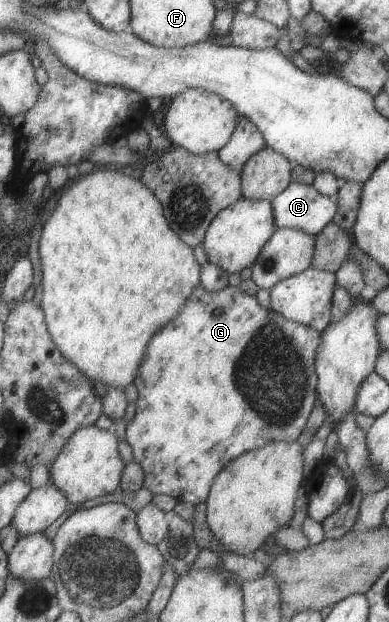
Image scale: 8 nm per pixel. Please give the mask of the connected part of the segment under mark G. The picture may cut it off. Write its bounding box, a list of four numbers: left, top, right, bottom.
[125,285,321,504]

